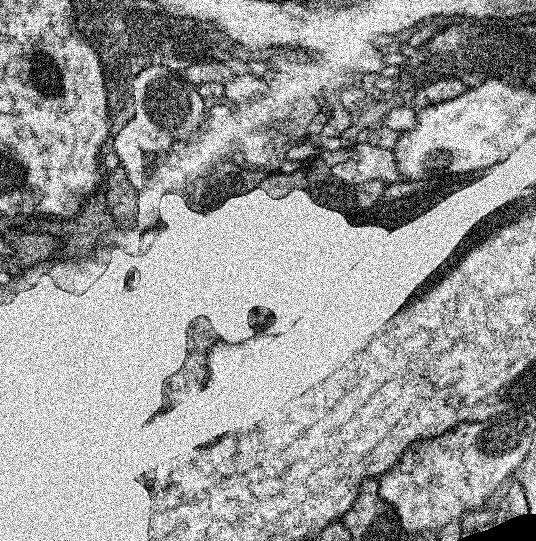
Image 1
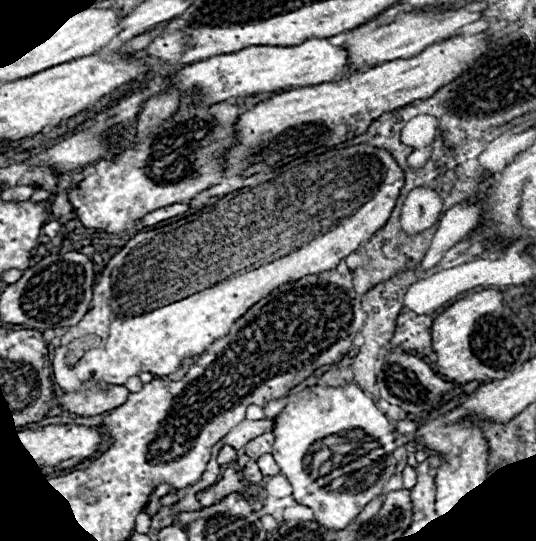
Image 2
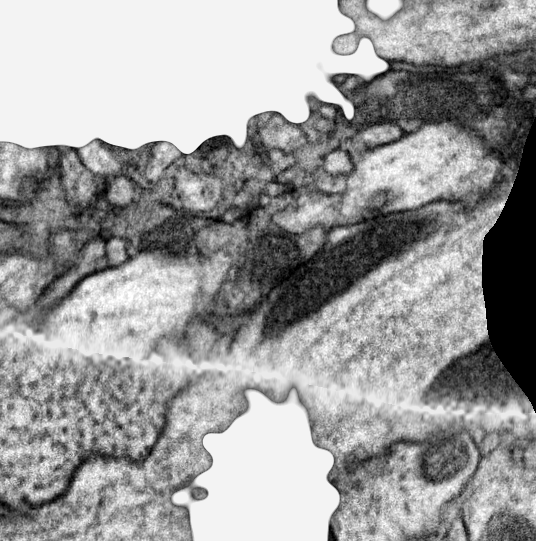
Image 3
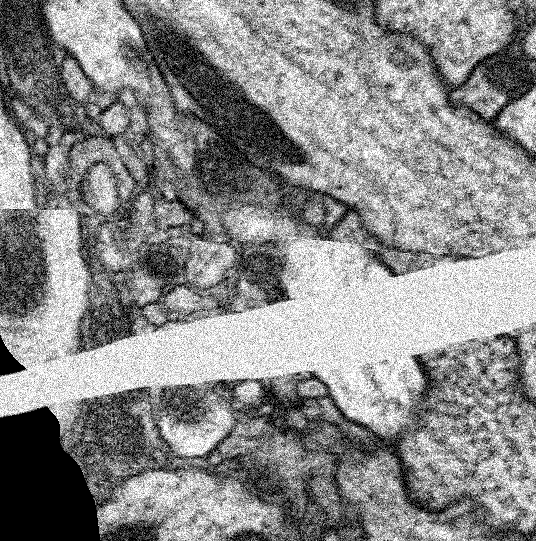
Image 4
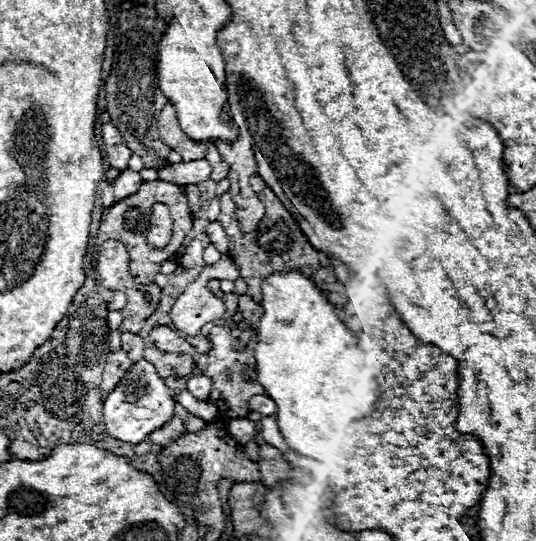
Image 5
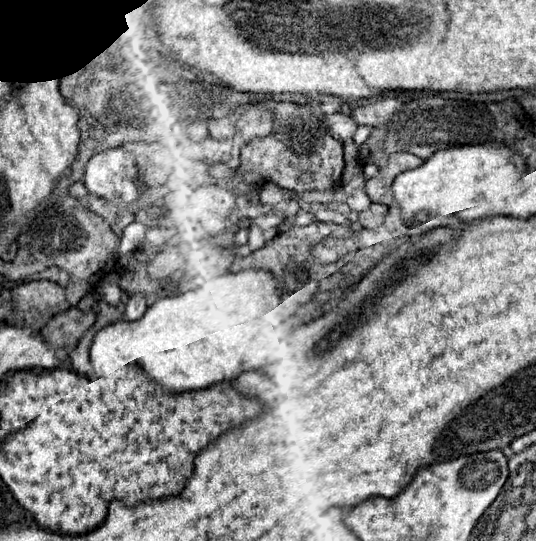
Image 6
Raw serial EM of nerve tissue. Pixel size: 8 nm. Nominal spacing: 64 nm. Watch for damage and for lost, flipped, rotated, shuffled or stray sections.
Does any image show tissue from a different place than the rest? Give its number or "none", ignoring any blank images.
2

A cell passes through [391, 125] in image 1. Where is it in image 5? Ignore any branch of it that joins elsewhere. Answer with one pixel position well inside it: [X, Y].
[192, 172]

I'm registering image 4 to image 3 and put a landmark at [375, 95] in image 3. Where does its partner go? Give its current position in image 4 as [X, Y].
[38, 95]

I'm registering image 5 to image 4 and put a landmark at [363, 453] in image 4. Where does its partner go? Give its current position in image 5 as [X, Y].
[291, 481]

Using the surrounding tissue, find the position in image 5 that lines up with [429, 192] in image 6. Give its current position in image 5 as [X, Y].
[201, 98]

